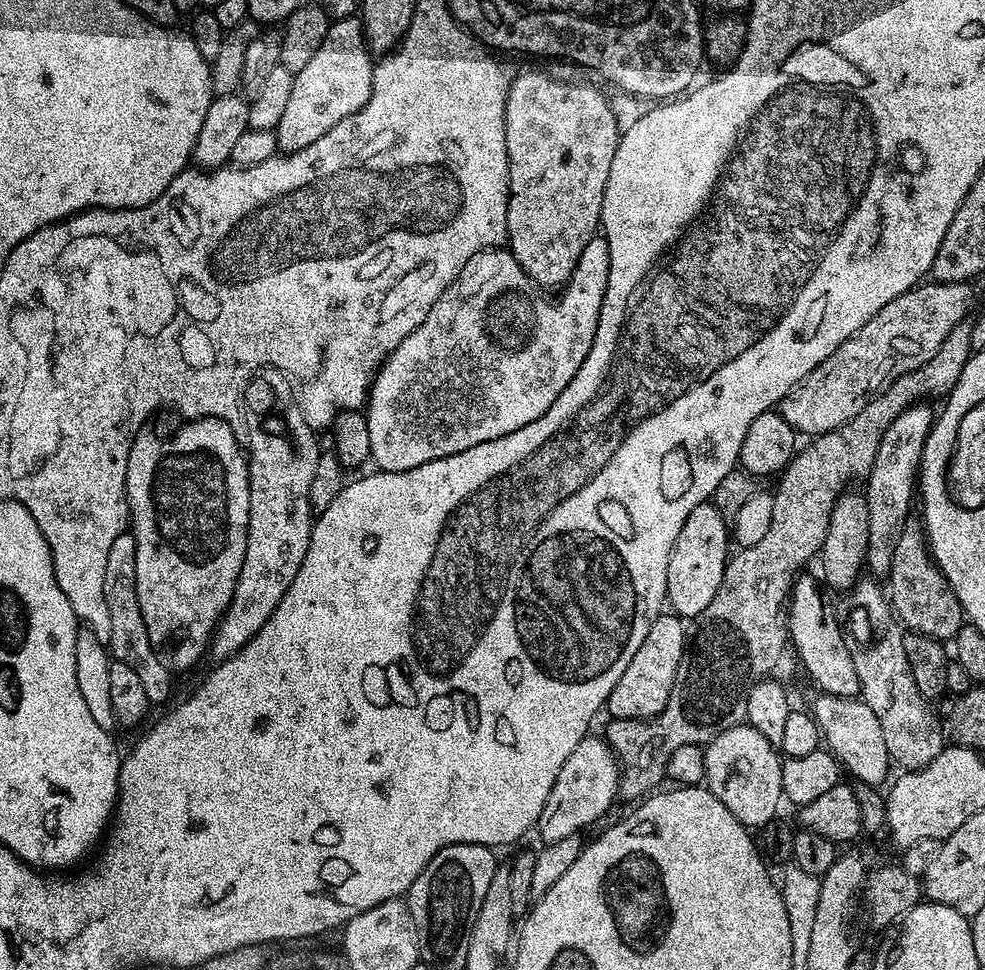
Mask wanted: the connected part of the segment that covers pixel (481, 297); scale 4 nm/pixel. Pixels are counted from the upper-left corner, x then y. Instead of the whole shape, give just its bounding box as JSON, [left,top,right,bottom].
[366,234,610,472]

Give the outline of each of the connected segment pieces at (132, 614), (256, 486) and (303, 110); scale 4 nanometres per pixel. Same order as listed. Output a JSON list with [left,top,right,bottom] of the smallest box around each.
[[104,531,173,705],[210,404,322,661],[274,15,374,154]]

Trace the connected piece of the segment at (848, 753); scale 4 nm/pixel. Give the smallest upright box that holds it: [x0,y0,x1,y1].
[810,695,890,786]

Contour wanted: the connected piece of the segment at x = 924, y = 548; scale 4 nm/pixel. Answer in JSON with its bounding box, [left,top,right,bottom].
[886,523,966,642]

